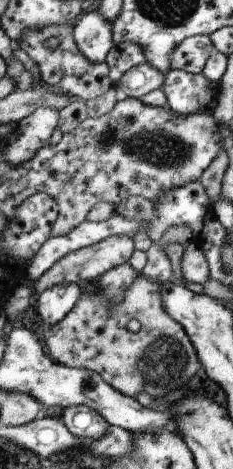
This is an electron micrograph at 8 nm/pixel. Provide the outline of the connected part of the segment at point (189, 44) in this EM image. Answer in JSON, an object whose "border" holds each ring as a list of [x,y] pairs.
{"border":[[[208,35],[184,38],[170,53],[170,69],[201,73],[213,49],[212,40]]]}

